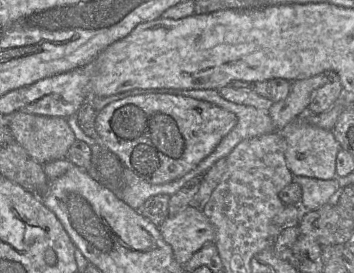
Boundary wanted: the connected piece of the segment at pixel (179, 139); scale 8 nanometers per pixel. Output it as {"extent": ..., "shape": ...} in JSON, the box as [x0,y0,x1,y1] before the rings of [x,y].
{"extent":[96,93,236,183],"shape":[[[148,93],[109,103],[97,113],[96,130],[103,145],[148,183],[174,181],[195,168],[236,126],[234,113],[195,98]]]}

